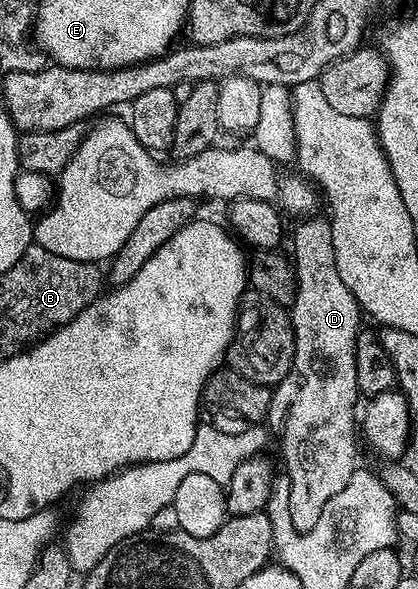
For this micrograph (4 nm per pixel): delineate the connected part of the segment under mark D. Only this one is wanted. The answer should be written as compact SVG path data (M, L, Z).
M305 217L297 228L292 228L293 255L291 262L297 271L297 296L291 308L295 357L287 377L283 377L272 388L269 397L267 427L277 434L281 442L281 459L285 462L284 474L289 480L289 508L291 521L299 532L315 529L327 501L335 493L343 493L351 477L359 469L357 463L357 439L359 443L359 407L357 411L357 374L355 373L355 349L357 334L363 330L363 312L355 301L351 289L343 285L339 269L335 265L335 245L328 218Z

